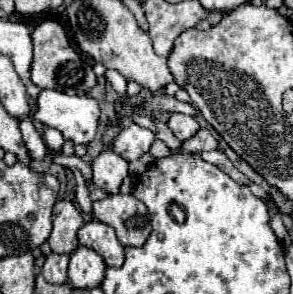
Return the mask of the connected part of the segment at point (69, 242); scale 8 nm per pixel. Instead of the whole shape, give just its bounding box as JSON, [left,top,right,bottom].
[49,200,83,254]

